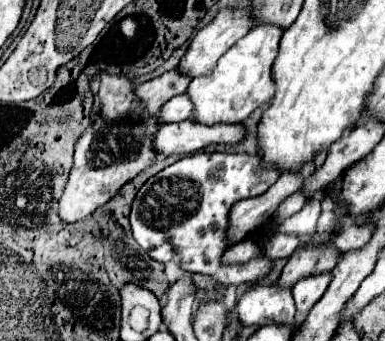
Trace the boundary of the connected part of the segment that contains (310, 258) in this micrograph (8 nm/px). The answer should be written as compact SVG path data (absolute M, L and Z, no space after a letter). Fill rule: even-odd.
M325 195L321 199L321 215L317 221L317 231L311 239L307 239L287 261L283 267L283 273L279 277L279 285L283 287L293 287L299 279L315 275L315 273L325 273L331 271L337 265L339 251L329 243L329 235L337 231L337 203Z

